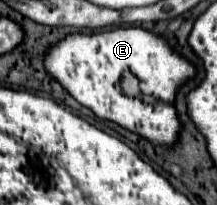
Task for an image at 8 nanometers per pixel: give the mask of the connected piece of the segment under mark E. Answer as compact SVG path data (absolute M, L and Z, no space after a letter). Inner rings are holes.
M127 27L127 29L111 29L111 31L103 31L103 33L91 33L91 35L67 35L63 41L59 41L57 45L53 45L45 57L45 67L47 71L85 107L89 107L97 117L101 119L109 119L115 121L117 125L149 139L155 145L173 145L179 137L181 131L181 123L177 119L175 107L173 107L173 97L177 87L187 79L195 75L195 67L191 63L187 63L185 59L179 57L179 53L175 53L165 39L139 29L139 27ZM131 71L137 79L139 79L139 95L137 97L129 97L123 87L121 87L121 79L123 73Z

